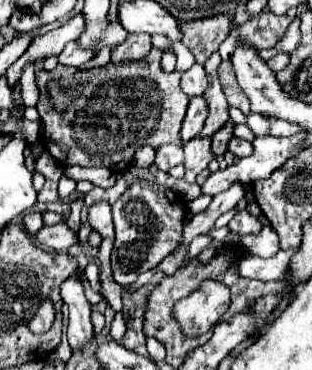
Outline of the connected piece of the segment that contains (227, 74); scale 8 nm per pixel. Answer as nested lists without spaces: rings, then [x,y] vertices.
[[[222,61],[219,69],[217,69],[217,73],[219,73],[219,81],[221,81],[223,93],[227,97],[227,103],[237,107],[237,109],[241,109],[247,115],[251,111],[249,109],[249,99],[245,97],[245,93],[241,93],[241,87],[237,85],[231,61]]]

